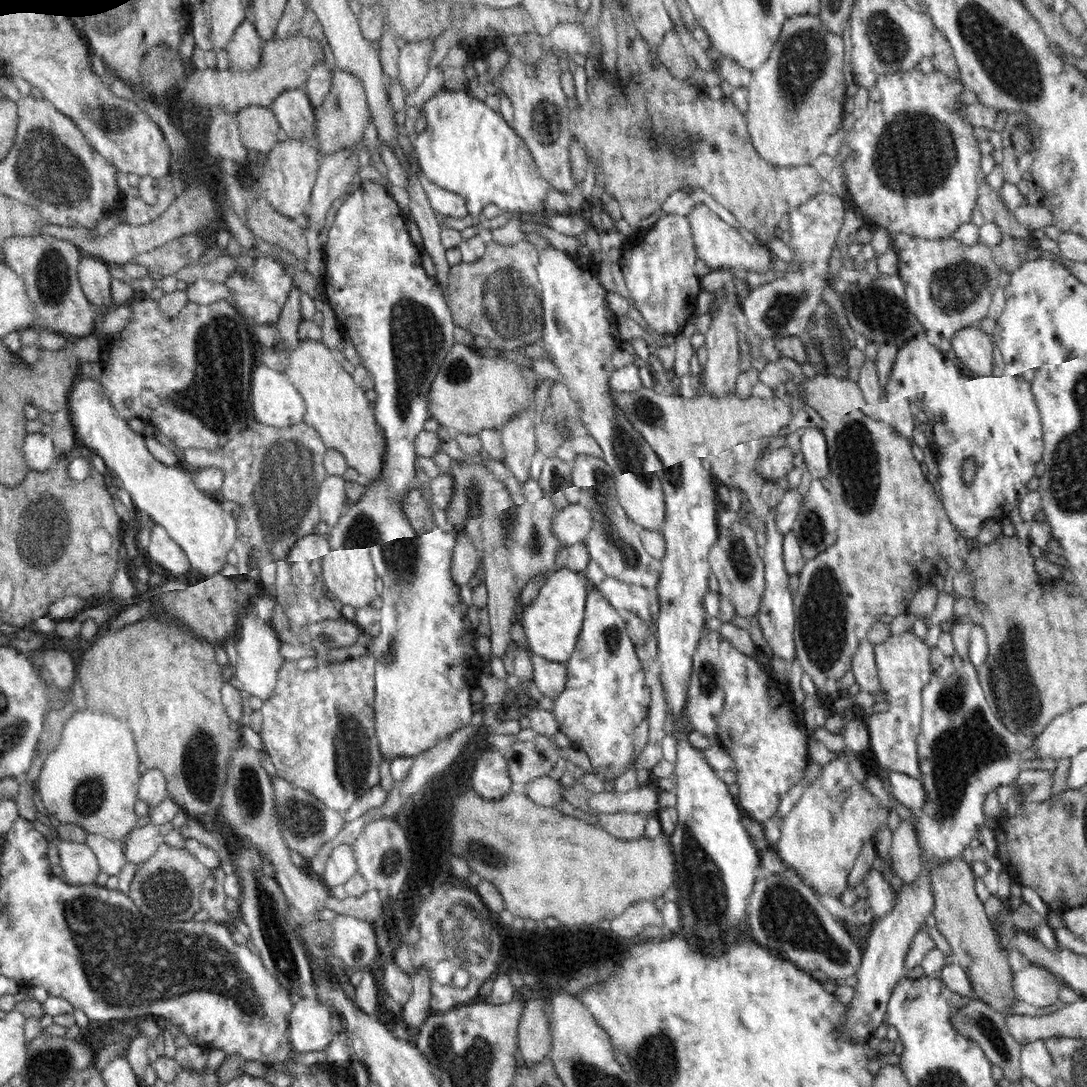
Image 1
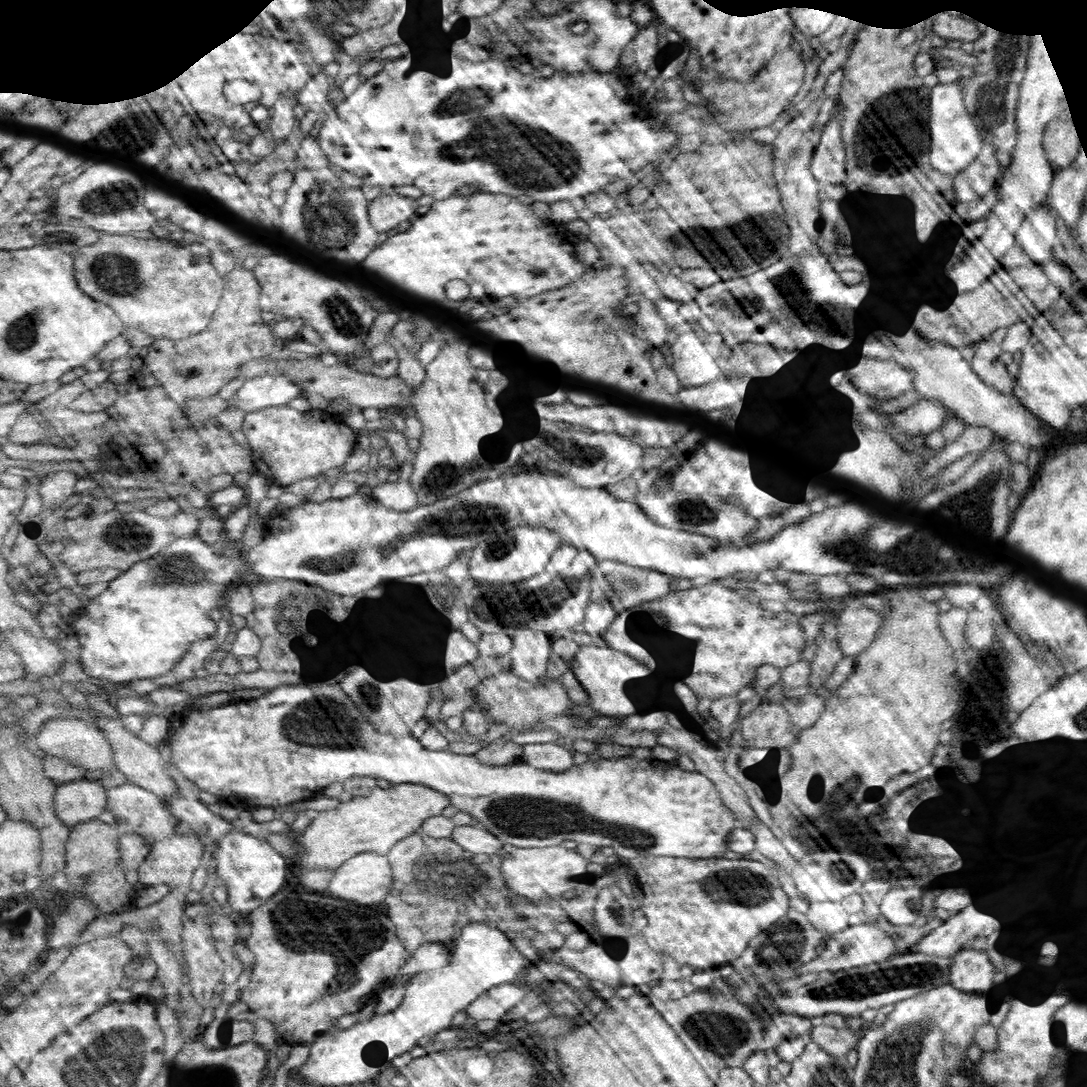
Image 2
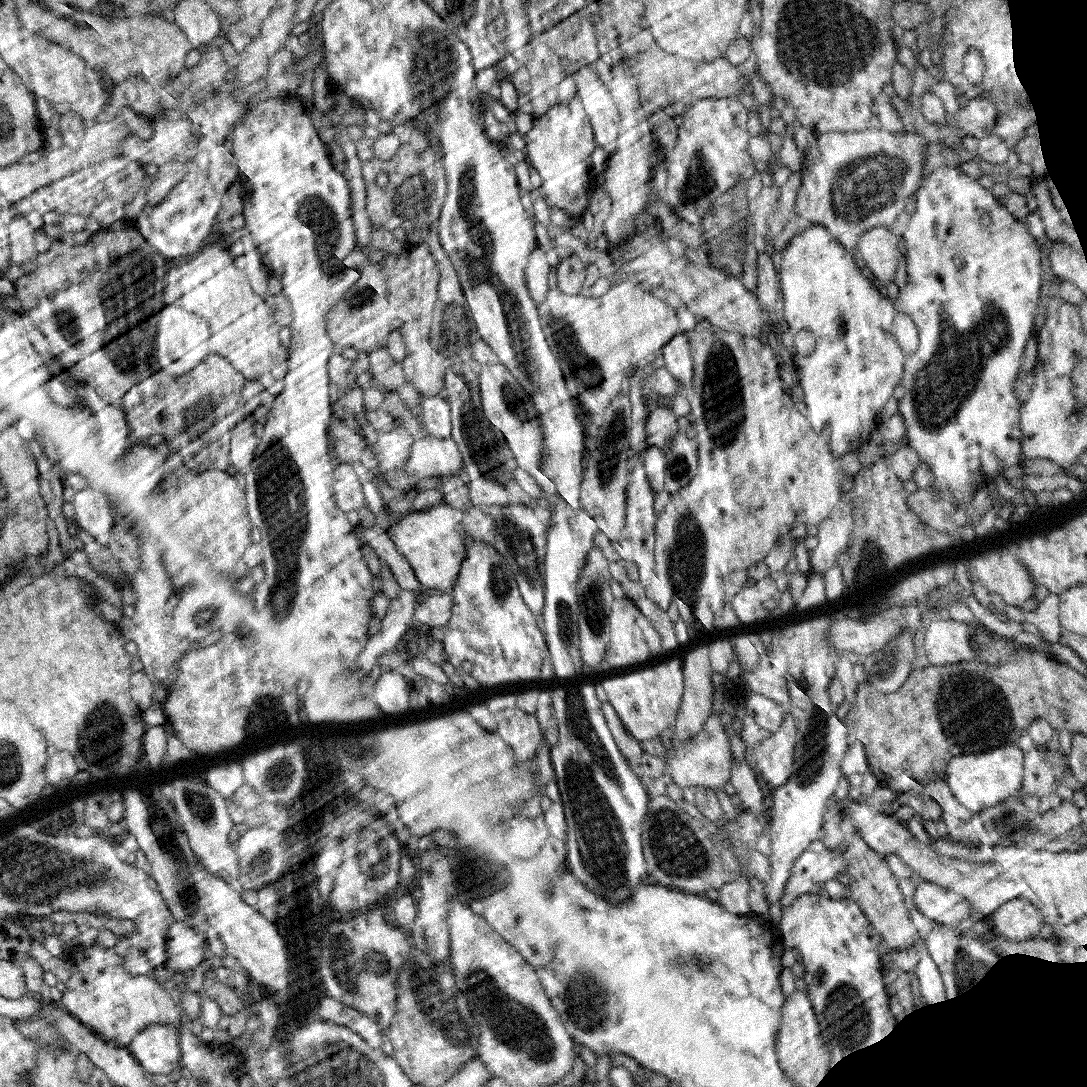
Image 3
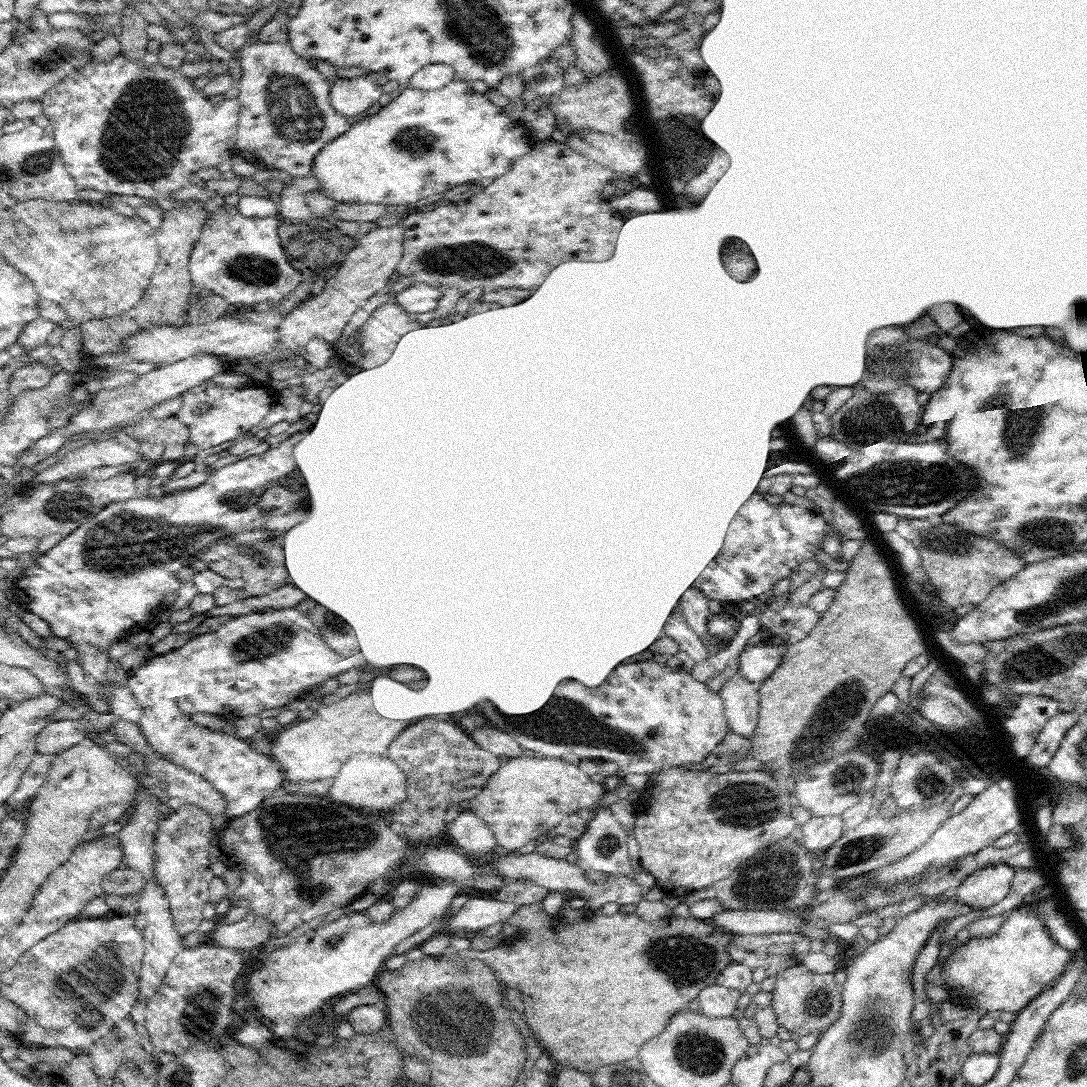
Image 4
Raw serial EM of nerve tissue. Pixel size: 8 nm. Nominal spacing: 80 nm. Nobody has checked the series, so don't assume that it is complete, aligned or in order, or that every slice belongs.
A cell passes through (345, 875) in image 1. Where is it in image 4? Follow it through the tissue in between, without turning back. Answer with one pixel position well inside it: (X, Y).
(822, 833)

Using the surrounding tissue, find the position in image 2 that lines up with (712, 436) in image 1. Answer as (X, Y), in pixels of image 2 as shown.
(463, 416)

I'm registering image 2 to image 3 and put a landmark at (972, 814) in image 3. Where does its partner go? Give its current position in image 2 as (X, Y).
(980, 149)

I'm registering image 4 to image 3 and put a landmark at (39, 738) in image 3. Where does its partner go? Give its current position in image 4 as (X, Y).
(681, 1017)

